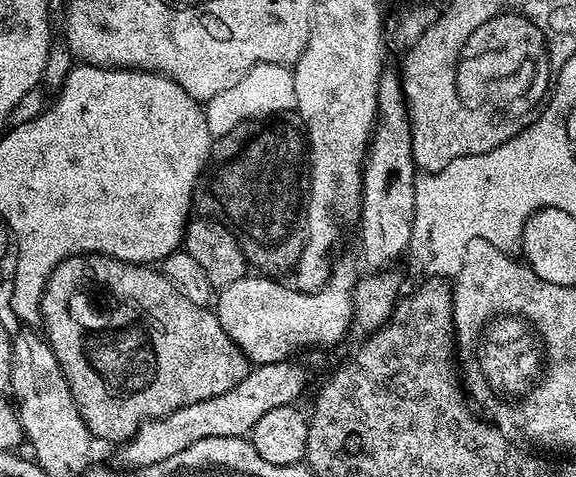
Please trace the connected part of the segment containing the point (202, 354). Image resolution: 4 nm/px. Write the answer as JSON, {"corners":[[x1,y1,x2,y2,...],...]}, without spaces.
{"corners":[[90,252,59,262,59,266,55,266,55,270,49,275,49,281,45,284,45,294,41,299,41,319,44,335,52,346,55,358,67,378,69,389,75,398,83,422,89,428,90,434,98,441,110,440,114,446,120,446,132,438,145,425,146,420,157,420,183,406,191,406,195,402,215,398,215,394,227,394,231,386,239,386,239,382,243,382,243,378,247,378,247,374,251,371,250,360,245,356,245,352,227,336,227,331,220,325,216,311,212,307,195,306,195,302,183,298,180,290,160,270,147,264,132,264,123,262,119,258,100,256]]}

